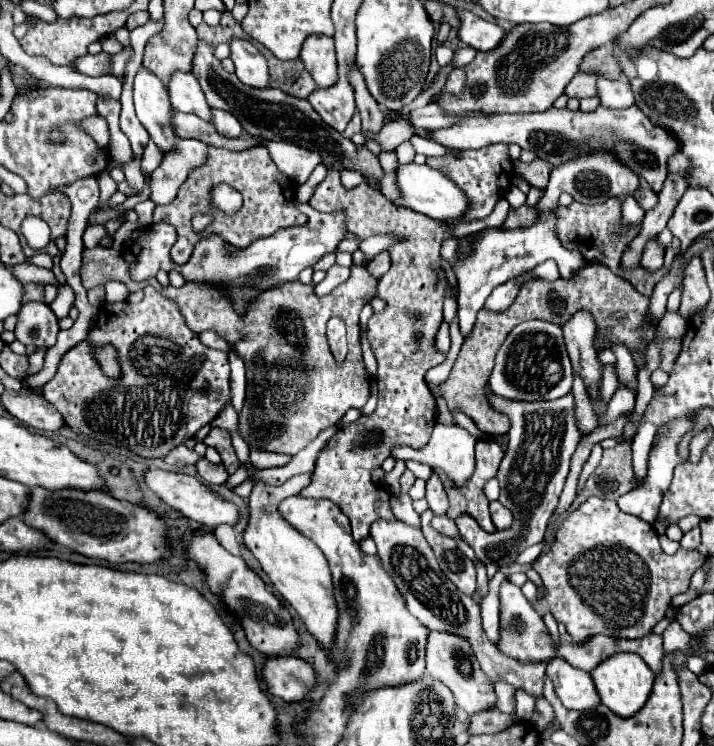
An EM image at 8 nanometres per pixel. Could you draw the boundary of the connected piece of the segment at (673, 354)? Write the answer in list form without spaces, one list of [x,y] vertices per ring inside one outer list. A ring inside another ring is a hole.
[[[664,340],[662,342],[662,362],[660,362],[660,368],[664,372],[670,372],[674,368],[674,362],[680,354],[680,340]]]

